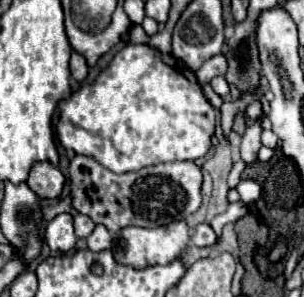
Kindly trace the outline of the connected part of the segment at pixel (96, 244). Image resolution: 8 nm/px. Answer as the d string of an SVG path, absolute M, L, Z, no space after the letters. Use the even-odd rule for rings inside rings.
M95 226L95 230L87 236L87 246L91 252L101 252L111 248L111 234L105 226Z

